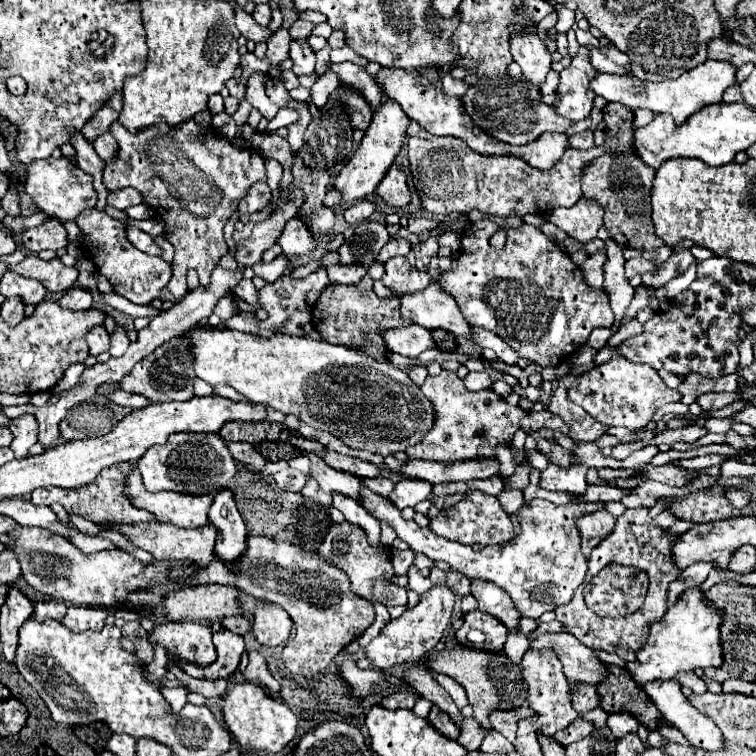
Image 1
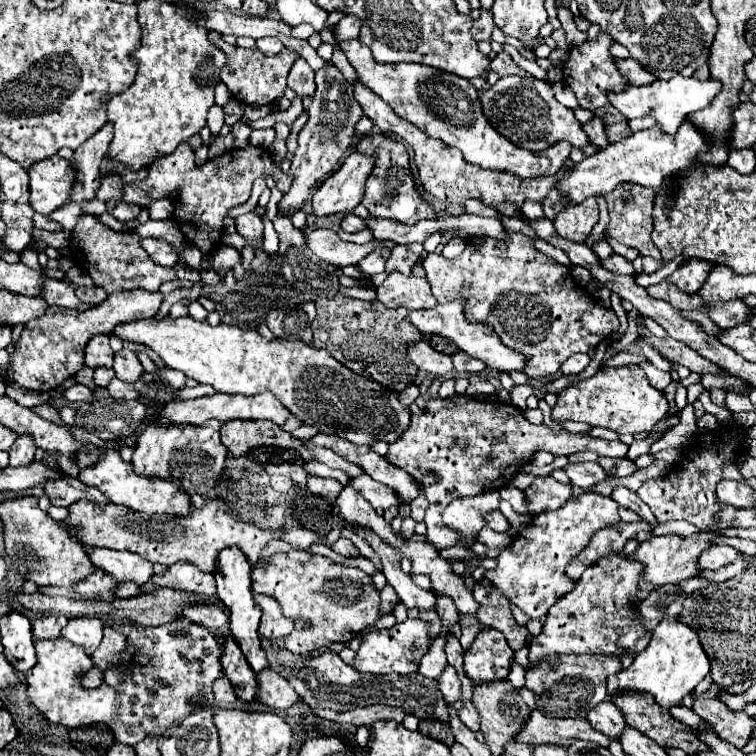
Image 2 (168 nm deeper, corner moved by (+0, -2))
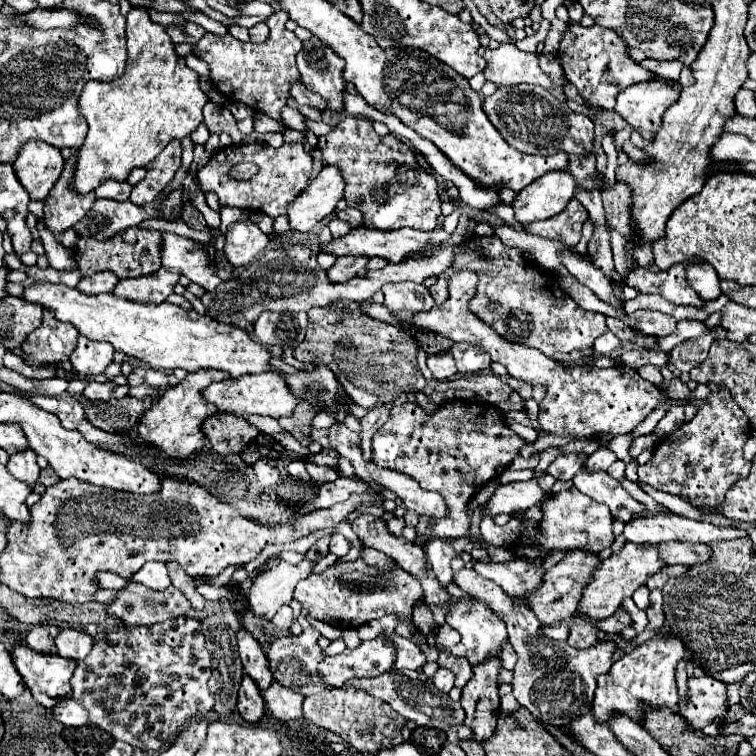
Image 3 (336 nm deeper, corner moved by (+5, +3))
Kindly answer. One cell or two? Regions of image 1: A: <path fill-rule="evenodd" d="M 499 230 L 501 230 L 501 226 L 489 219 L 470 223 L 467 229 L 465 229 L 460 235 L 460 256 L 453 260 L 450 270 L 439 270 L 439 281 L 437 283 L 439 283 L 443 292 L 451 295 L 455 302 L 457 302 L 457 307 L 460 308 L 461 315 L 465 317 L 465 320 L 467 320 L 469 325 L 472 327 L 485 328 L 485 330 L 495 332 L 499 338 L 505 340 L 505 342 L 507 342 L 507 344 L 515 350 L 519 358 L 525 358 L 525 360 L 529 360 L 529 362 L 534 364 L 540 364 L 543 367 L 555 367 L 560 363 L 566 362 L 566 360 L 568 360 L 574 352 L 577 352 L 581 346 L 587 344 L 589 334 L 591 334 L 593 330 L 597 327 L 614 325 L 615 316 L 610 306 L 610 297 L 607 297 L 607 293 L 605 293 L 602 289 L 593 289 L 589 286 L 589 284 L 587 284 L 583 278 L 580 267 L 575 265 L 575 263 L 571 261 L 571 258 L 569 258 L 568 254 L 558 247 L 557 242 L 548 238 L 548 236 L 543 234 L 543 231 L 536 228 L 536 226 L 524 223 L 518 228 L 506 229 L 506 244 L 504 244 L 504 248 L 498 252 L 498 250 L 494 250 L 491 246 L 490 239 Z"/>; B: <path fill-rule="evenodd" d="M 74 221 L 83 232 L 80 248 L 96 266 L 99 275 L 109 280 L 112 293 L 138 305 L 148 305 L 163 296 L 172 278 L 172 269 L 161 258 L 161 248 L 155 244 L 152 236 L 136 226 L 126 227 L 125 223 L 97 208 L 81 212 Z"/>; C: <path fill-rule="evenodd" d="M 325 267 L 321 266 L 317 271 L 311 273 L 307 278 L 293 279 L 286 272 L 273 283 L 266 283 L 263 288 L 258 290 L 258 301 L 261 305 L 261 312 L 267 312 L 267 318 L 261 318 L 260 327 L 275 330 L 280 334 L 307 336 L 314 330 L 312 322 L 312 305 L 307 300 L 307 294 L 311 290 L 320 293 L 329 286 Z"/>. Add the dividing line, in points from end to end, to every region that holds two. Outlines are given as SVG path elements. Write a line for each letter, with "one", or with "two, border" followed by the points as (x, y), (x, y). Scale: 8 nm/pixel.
A: one
B: two, border (126, 227), (126, 237), (136, 247), (143, 252), (160, 257)
C: one

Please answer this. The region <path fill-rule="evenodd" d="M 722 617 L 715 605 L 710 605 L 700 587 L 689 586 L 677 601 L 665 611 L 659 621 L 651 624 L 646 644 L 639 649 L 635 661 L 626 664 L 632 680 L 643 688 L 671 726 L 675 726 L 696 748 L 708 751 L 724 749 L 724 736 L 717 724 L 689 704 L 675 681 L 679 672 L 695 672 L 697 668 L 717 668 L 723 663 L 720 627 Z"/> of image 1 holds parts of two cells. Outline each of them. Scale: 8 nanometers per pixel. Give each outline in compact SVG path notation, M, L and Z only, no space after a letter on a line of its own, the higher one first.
M689 586L677 601L665 611L659 621L651 624L646 644L639 649L635 661L626 664L636 684L643 686L657 680L674 680L679 672L695 672L697 668L717 668L723 663L720 627L722 617L715 605L710 605L700 587Z
M657 680L648 682L642 686L643 691L651 698L651 701L657 706L659 712L663 714L671 726L675 726L687 738L690 744L696 748L702 748L708 751L720 751L724 749L724 736L717 727L717 724L707 716L701 714L699 710L689 704L688 698L681 691L681 684L674 680Z

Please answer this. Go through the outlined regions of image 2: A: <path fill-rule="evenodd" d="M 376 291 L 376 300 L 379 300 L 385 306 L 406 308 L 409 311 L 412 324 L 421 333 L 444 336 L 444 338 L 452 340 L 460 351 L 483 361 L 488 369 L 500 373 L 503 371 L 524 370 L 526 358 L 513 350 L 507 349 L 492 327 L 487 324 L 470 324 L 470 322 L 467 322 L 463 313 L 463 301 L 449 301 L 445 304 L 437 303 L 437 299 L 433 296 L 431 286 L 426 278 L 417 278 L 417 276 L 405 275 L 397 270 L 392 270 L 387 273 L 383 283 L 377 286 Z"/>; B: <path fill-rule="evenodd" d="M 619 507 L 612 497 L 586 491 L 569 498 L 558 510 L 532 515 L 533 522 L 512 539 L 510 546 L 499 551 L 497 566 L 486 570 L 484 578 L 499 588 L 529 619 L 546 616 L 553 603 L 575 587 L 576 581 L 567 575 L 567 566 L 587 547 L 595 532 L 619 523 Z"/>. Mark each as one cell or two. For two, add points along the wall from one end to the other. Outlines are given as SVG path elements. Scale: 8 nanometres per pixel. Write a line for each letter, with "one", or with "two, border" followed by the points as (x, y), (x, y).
A: two, border (438, 303), (430, 307), (409, 311)
B: one

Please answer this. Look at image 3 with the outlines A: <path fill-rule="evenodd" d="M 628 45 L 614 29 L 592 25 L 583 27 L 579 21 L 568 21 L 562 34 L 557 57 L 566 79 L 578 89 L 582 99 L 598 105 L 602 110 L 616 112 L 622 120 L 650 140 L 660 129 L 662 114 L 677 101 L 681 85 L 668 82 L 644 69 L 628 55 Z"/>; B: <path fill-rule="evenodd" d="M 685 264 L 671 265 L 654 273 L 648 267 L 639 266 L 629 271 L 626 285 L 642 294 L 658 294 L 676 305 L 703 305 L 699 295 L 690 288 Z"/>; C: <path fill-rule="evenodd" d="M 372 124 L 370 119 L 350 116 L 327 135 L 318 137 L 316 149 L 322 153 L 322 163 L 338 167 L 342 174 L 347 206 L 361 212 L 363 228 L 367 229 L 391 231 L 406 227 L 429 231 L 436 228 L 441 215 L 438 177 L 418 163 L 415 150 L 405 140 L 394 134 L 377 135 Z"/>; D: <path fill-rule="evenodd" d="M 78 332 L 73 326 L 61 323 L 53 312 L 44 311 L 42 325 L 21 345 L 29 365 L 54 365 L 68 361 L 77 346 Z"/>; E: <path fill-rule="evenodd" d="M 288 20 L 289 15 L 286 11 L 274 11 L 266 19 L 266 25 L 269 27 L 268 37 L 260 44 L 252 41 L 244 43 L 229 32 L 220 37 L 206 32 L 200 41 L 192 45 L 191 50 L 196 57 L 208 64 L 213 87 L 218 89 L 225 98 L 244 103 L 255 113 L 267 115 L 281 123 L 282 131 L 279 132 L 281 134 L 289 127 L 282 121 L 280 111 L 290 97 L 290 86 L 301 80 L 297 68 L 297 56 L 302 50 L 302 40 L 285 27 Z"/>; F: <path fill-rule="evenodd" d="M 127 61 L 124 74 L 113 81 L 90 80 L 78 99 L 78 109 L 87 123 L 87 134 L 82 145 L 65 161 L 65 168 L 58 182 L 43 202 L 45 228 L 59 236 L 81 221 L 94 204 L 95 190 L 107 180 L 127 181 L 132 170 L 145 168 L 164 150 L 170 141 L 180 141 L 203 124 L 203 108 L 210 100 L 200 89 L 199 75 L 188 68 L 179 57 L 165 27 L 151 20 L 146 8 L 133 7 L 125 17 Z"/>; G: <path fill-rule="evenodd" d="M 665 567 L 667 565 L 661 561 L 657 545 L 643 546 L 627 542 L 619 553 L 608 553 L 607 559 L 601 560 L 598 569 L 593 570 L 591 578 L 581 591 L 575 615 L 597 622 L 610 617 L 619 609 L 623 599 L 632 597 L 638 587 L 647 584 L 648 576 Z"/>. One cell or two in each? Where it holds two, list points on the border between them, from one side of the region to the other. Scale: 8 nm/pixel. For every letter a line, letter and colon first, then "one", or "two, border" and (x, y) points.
A: two, border (667, 82), (650, 79), (630, 84), (616, 95), (613, 109)
B: one
C: one
D: one
E: one
F: two, border (74, 153), (74, 166), (70, 176), (69, 187), (80, 195), (91, 191), (94, 192)
G: one

